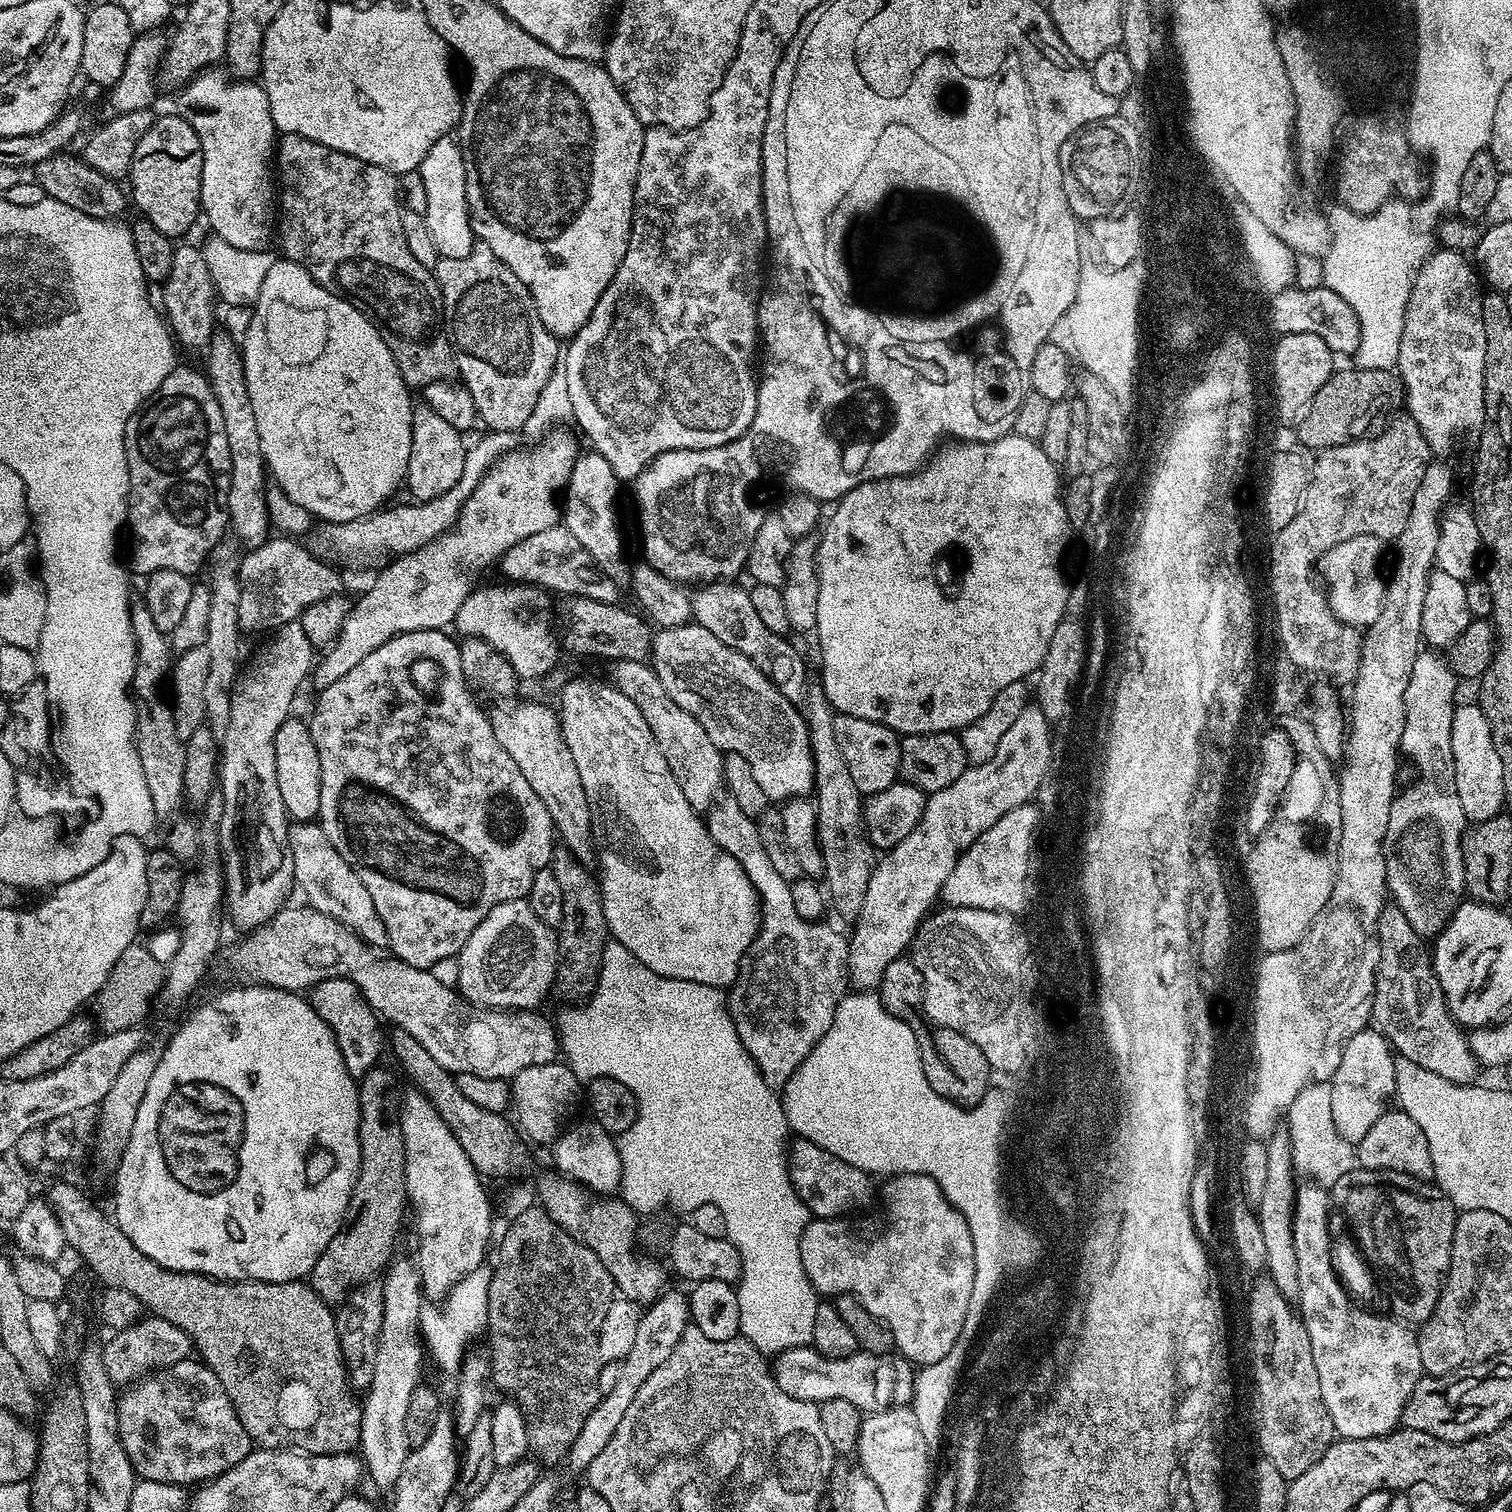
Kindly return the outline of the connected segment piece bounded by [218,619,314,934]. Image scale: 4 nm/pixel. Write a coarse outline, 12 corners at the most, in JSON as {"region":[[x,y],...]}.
{"region":[[299,619],[245,663],[222,737],[226,912],[293,891],[274,738],[314,668]]}

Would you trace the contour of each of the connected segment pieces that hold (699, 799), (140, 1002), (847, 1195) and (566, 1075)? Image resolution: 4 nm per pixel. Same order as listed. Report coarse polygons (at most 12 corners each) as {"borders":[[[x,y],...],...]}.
{"borders":[[[643,660],[611,665],[686,802],[707,813],[724,758]],[[137,942],[94,997],[104,1032],[139,1028],[165,965]],[[791,1141],[788,1173],[816,1218],[867,1209],[874,1180],[814,1142]],[[567,1063],[513,1077],[521,1133],[551,1145],[582,1086]]]}

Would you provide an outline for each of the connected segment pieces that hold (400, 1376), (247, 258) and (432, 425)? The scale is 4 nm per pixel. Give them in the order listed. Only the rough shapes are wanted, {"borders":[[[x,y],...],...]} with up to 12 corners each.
{"borders":[[[383,1273],[382,1334],[362,1400],[358,1452],[395,1489],[422,1383],[420,1273]],[[211,237],[203,247],[223,331],[243,343],[276,261]],[[420,402],[412,414],[406,489],[442,498],[462,478],[469,445]]]}

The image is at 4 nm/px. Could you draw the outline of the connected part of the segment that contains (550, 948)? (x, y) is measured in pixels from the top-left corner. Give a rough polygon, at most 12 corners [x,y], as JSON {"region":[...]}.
{"region":[[527,899],[482,918],[458,991],[536,1010],[556,983],[556,932]]}

